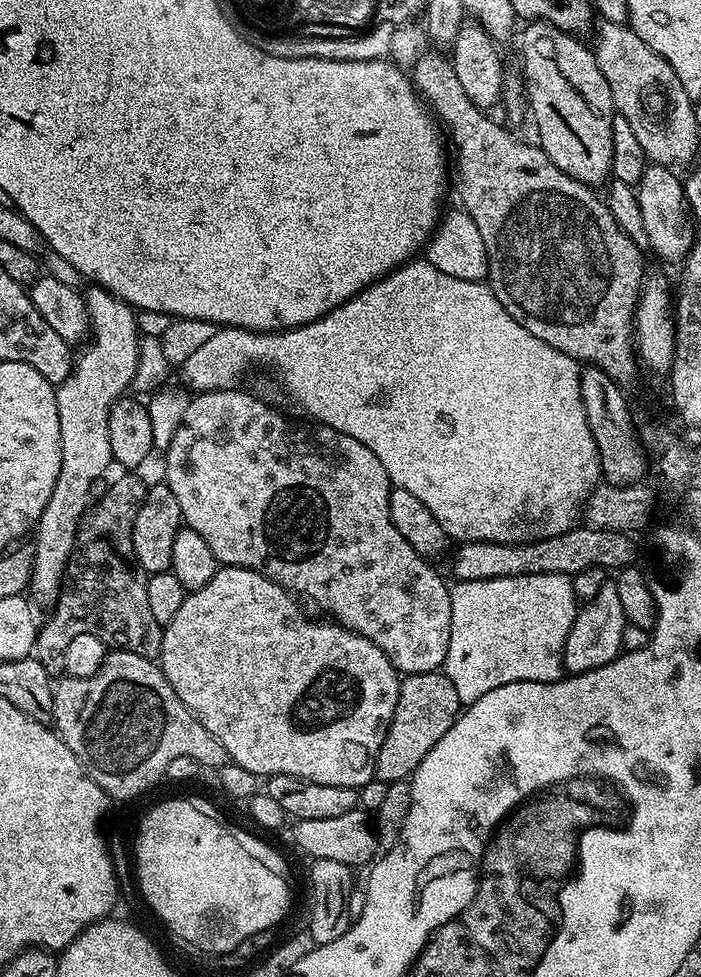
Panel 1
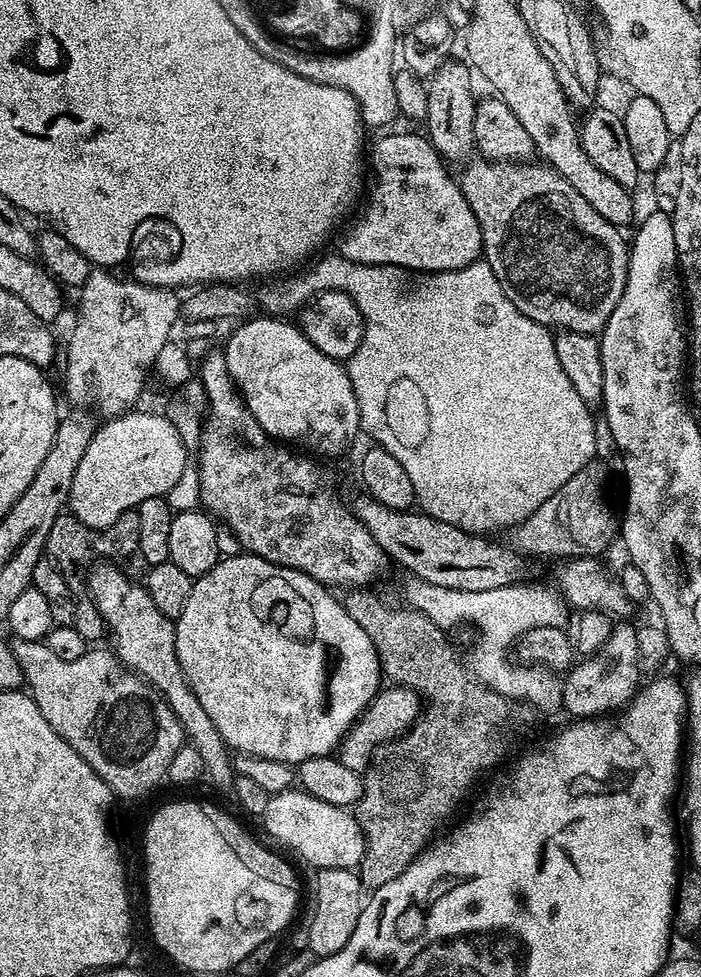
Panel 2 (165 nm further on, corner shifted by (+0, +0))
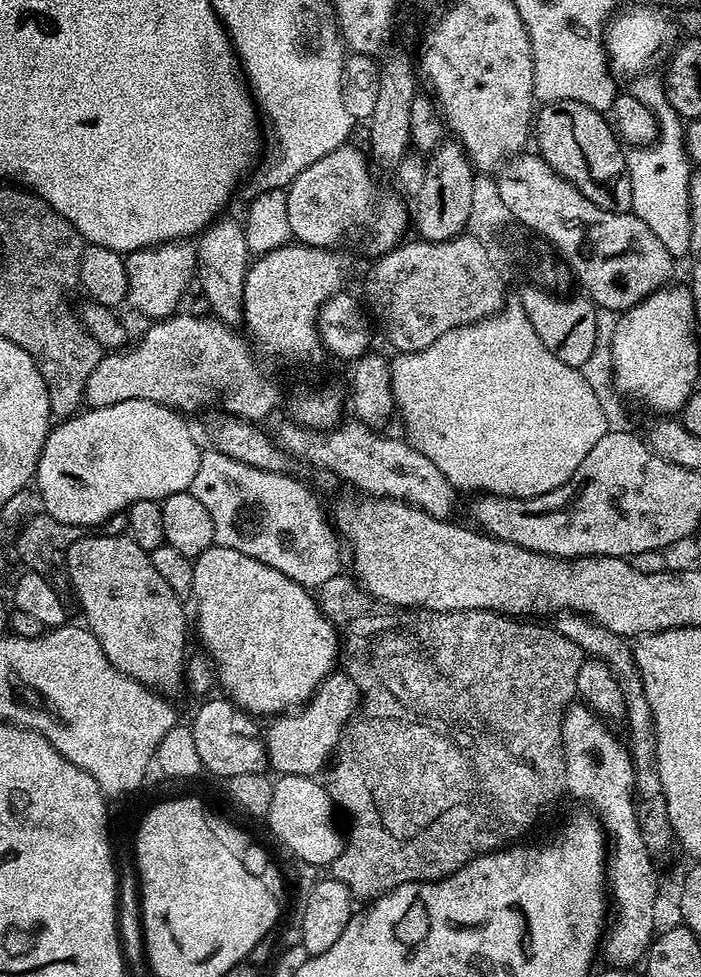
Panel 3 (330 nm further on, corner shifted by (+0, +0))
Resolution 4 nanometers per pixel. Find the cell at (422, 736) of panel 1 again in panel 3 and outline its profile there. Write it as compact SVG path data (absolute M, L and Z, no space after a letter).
M333 670L330 675L325 678L321 684L316 687L316 693L311 696L307 702L307 704L300 705L299 708L295 710L285 711L283 714L277 715L275 717L276 720L272 725L269 726L268 732L263 733L264 737L264 747L268 749L268 763L274 769L277 768L277 773L280 776L311 776L315 777L317 775L316 771L323 769L325 765L329 763L330 757L333 752L336 750L336 743L338 742L338 738L342 734L342 730L348 725L349 720L352 719L353 716L356 715L356 710L360 706L360 691L358 690L358 686L354 686L354 682L351 678L348 677L348 673L343 670Z

